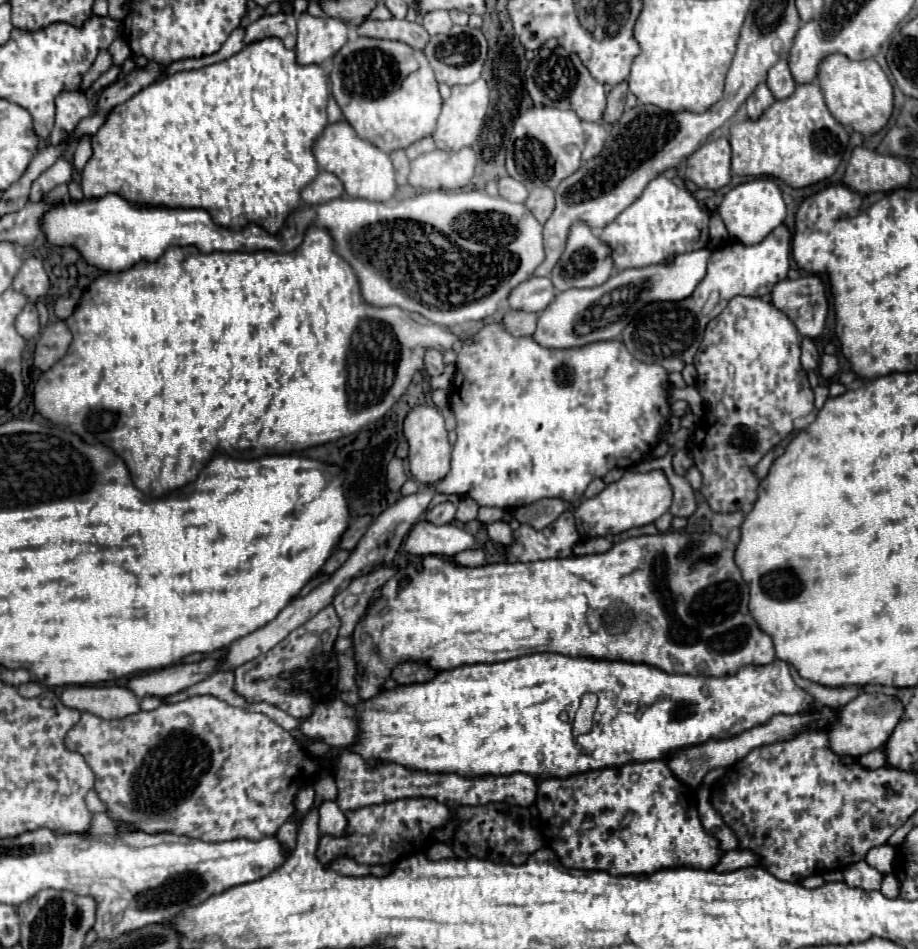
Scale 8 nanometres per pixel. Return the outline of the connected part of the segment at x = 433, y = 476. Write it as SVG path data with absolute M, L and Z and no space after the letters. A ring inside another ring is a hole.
M416 406L404 420L404 434L410 444L410 474L424 486L436 486L450 470L450 442L444 428L444 418L434 406Z

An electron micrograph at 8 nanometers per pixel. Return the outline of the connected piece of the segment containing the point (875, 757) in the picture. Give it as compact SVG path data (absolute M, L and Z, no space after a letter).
M878 748L878 750L872 750L868 754L864 754L860 758L860 762L866 766L866 768L882 768L886 764L886 750L884 748Z

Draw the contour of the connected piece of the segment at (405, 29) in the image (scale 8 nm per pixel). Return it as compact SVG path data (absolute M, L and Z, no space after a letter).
M368 18L364 24L358 26L356 30L360 36L368 38L386 38L386 40L400 40L416 50L424 50L426 44L430 42L430 34L418 24L418 22L408 22L408 20L372 20Z

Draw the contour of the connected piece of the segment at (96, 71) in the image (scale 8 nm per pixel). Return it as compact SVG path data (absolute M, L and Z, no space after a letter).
M100 52L100 54L98 54L98 58L96 58L96 62L94 62L94 66L90 68L90 72L86 72L86 76L82 76L80 90L82 90L82 92L84 92L84 90L88 90L88 86L90 86L90 84L100 76L100 74L104 74L110 66L112 66L110 54L108 54L108 52Z

